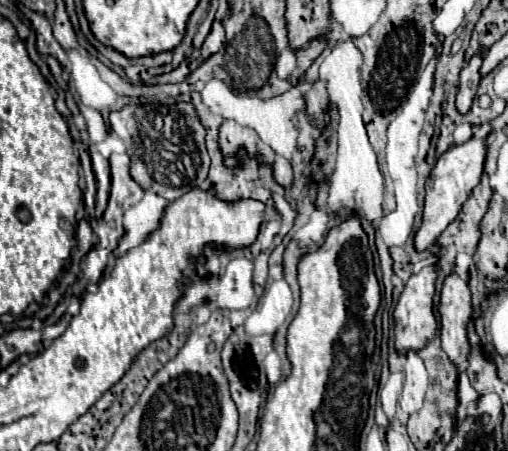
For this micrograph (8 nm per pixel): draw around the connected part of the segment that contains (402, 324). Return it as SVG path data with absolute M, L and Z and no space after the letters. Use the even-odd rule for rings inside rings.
M427 266L419 274L413 274L405 290L399 296L399 302L393 312L395 320L395 350L399 354L407 354L409 350L421 350L429 342L431 336L435 336L437 322L433 316L433 296L435 296L435 278L437 278L437 266Z

